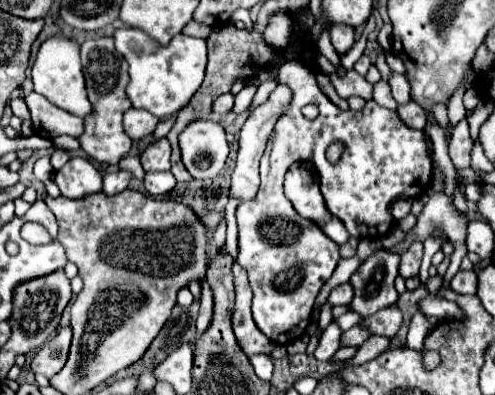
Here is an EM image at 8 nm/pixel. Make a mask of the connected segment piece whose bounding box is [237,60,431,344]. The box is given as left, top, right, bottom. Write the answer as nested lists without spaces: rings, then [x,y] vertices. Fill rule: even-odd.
[[[293,60],[285,62],[279,68],[277,74],[279,82],[285,82],[293,90],[293,102],[283,114],[275,130],[269,138],[269,148],[265,150],[265,156],[261,160],[261,188],[257,196],[249,202],[239,204],[237,208],[237,224],[239,224],[239,252],[237,252],[237,264],[241,264],[247,270],[249,284],[253,288],[253,320],[257,328],[275,344],[289,344],[291,340],[299,338],[305,334],[309,322],[311,322],[311,310],[315,296],[319,294],[321,286],[329,280],[333,274],[337,260],[339,260],[339,246],[319,230],[319,226],[307,218],[301,218],[291,202],[283,196],[283,176],[293,162],[307,162],[313,164],[317,171],[320,183],[320,190],[325,204],[329,204],[329,212],[347,226],[349,234],[367,234],[367,236],[383,236],[389,232],[393,224],[391,216],[391,204],[393,200],[401,198],[415,198],[423,194],[429,186],[431,180],[431,156],[429,156],[429,146],[427,146],[427,136],[423,130],[411,130],[407,128],[397,112],[385,110],[377,106],[377,102],[369,100],[361,112],[353,110],[341,110],[337,108],[317,86],[315,72],[303,62]],[[307,104],[315,104],[319,108],[319,116],[315,120],[309,120],[301,114],[301,108]],[[339,136],[341,142],[345,142],[345,152],[339,164],[331,166],[325,158],[325,148]],[[299,264],[299,276],[283,276],[277,278],[279,274],[295,268]]]

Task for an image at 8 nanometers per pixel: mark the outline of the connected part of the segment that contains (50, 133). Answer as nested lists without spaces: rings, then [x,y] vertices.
[[[31,92],[25,96],[25,102],[31,112],[33,130],[41,138],[53,140],[61,134],[69,134],[69,136],[77,138],[83,132],[83,118],[69,114],[63,108],[51,104],[45,96]]]

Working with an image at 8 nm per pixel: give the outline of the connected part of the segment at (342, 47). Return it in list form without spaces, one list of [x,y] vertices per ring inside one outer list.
[[[333,26],[333,28],[329,28],[329,34],[331,34],[331,44],[339,56],[347,54],[353,48],[355,40],[353,40],[351,26]]]

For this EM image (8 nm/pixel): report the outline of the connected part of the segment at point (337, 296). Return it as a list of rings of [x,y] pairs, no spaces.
[[[349,282],[337,286],[331,294],[329,294],[329,302],[333,306],[339,306],[339,304],[349,304],[349,300],[353,298],[353,286]]]

